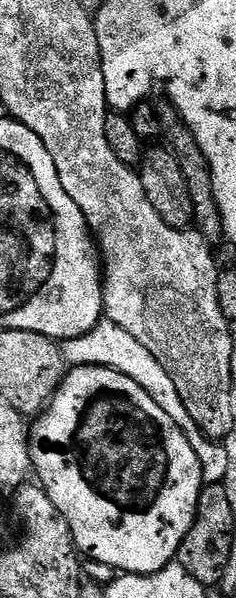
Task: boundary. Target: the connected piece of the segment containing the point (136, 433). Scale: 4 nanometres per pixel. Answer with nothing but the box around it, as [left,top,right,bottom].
[29,366,205,576]

